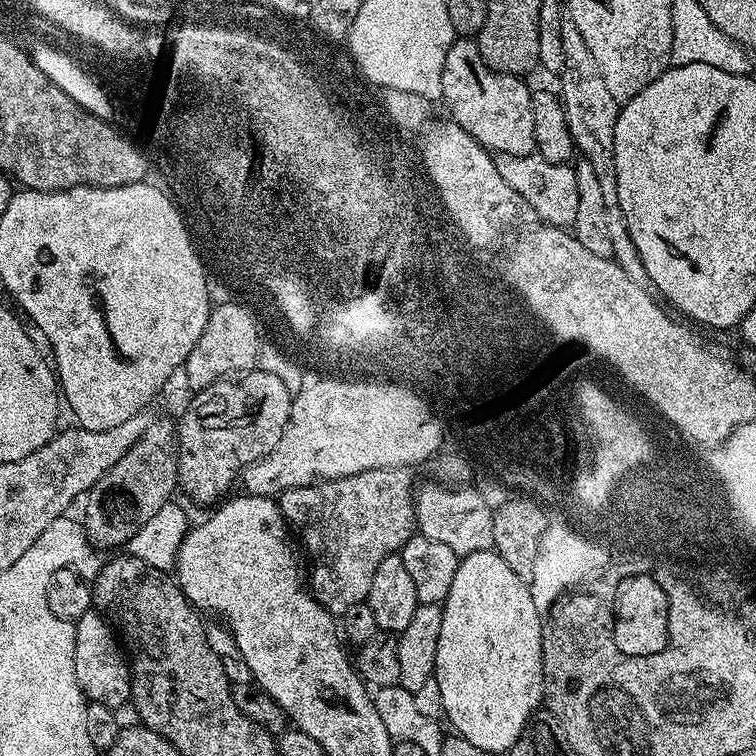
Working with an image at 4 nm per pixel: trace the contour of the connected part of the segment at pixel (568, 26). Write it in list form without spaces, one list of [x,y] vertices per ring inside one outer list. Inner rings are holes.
[[[565,18],[562,22],[562,54],[564,65],[558,74],[560,88],[558,95],[564,104],[566,122],[570,126],[572,140],[576,151],[590,166],[594,166],[594,174],[598,174],[598,182],[602,186],[602,198],[606,202],[606,222],[610,229],[610,242],[614,242],[612,259],[634,282],[644,284],[648,279],[646,270],[640,261],[638,250],[628,233],[624,215],[620,213],[618,190],[616,189],[616,171],[614,170],[614,122],[618,111],[618,101],[610,95],[610,89],[602,78],[602,70],[598,70],[598,62],[594,62],[594,54],[586,47],[584,36],[578,34],[574,22]]]

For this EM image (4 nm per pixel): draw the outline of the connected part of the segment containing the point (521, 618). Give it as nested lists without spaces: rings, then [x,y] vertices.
[[[495,550],[487,552],[475,552],[463,557],[458,566],[458,574],[454,574],[454,582],[450,586],[450,594],[442,605],[442,630],[438,633],[438,654],[436,655],[436,670],[434,678],[438,682],[438,690],[442,690],[442,706],[444,716],[453,724],[455,735],[466,738],[466,742],[474,742],[482,750],[490,750],[493,754],[507,753],[509,748],[518,742],[522,730],[527,726],[529,720],[533,719],[538,705],[534,702],[534,697],[540,693],[540,672],[542,670],[542,615],[534,608],[534,601],[531,597],[529,585],[502,558]]]

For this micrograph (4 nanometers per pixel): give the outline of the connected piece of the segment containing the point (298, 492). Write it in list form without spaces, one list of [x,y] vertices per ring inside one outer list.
[[[379,468],[337,480],[322,480],[319,484],[291,488],[280,493],[278,503],[284,523],[295,535],[296,532],[300,535],[312,559],[310,591],[333,618],[346,614],[350,606],[367,601],[374,574],[382,564],[382,558],[397,555],[404,543],[417,531],[412,474],[412,468]]]

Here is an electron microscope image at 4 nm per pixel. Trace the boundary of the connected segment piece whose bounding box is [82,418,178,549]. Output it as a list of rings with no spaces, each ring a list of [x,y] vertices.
[[[154,418],[150,426],[146,426],[146,434],[142,434],[142,438],[138,438],[138,442],[134,442],[134,446],[126,450],[124,457],[118,458],[118,462],[114,462],[114,466],[110,466],[110,470],[106,470],[106,474],[102,474],[102,478],[98,478],[96,485],[87,492],[88,505],[84,508],[82,523],[89,542],[97,549],[116,548],[119,544],[120,547],[127,545],[128,540],[134,538],[134,534],[138,534],[138,530],[142,530],[142,526],[146,526],[146,522],[150,522],[150,518],[154,518],[154,514],[158,514],[158,510],[162,510],[162,506],[166,506],[173,499],[172,491],[175,493],[178,488],[176,479],[177,427],[175,419]]]

